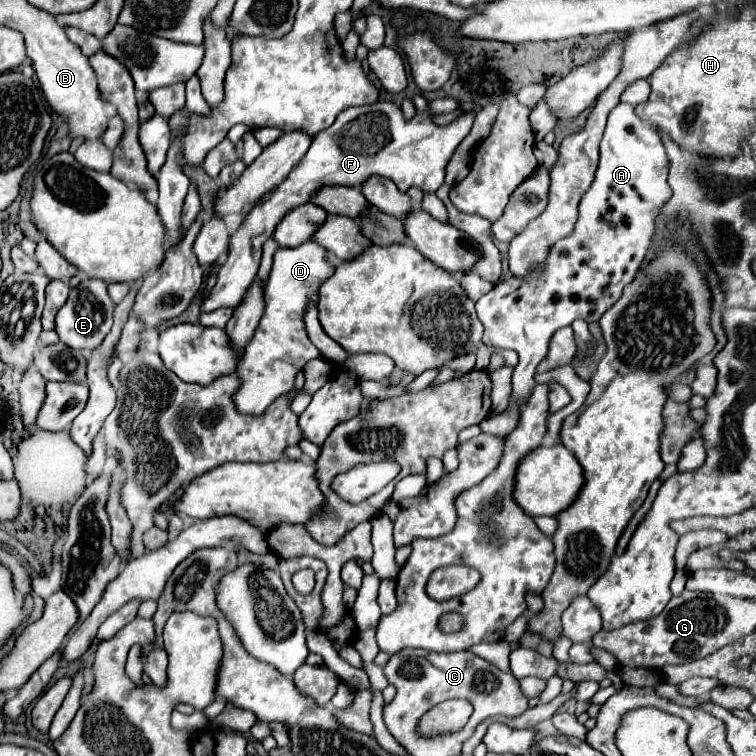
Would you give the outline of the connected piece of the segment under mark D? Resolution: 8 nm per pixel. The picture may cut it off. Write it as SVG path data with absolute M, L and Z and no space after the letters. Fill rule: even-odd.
M309 240L297 248L279 248L273 256L273 270L265 286L265 314L247 342L247 352L239 364L241 388L233 394L233 402L243 414L263 414L265 408L281 394L293 390L299 370L309 360L321 358L305 330L305 312L309 302L319 300L319 286L333 274L335 266L327 260L325 248Z

